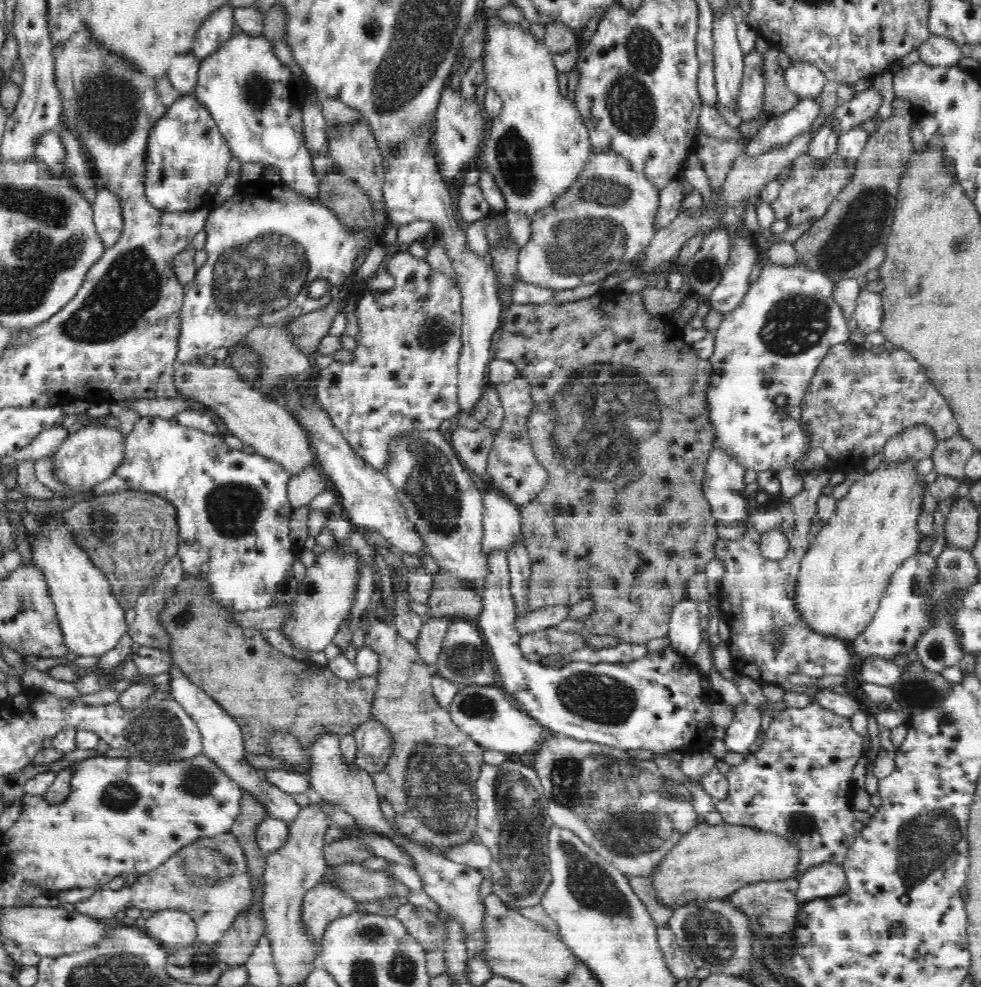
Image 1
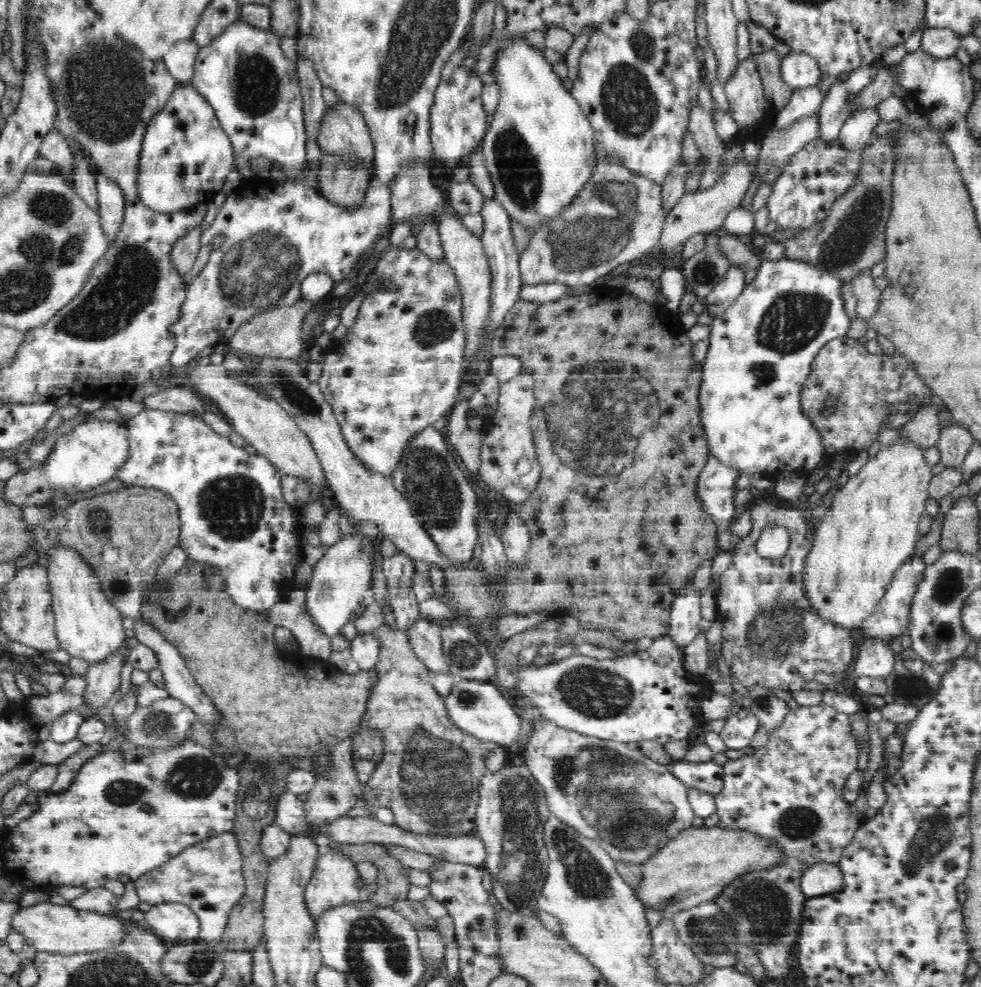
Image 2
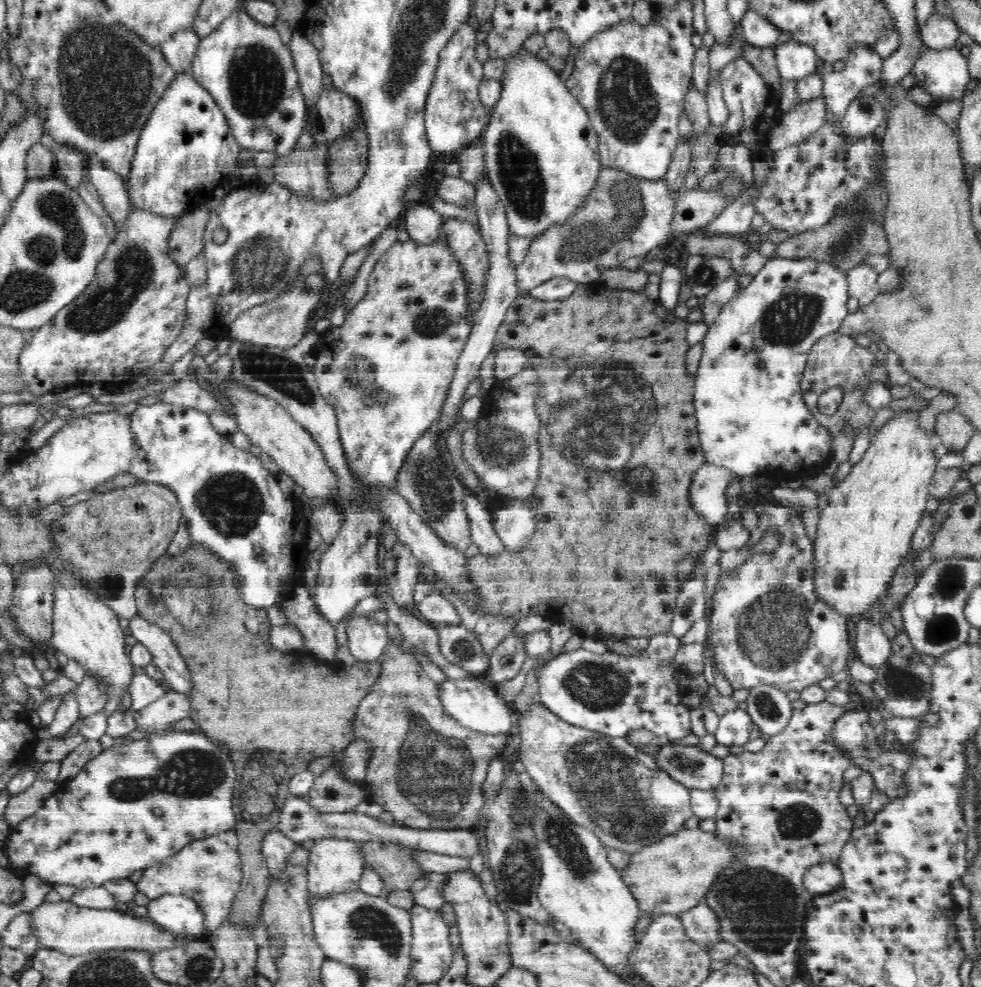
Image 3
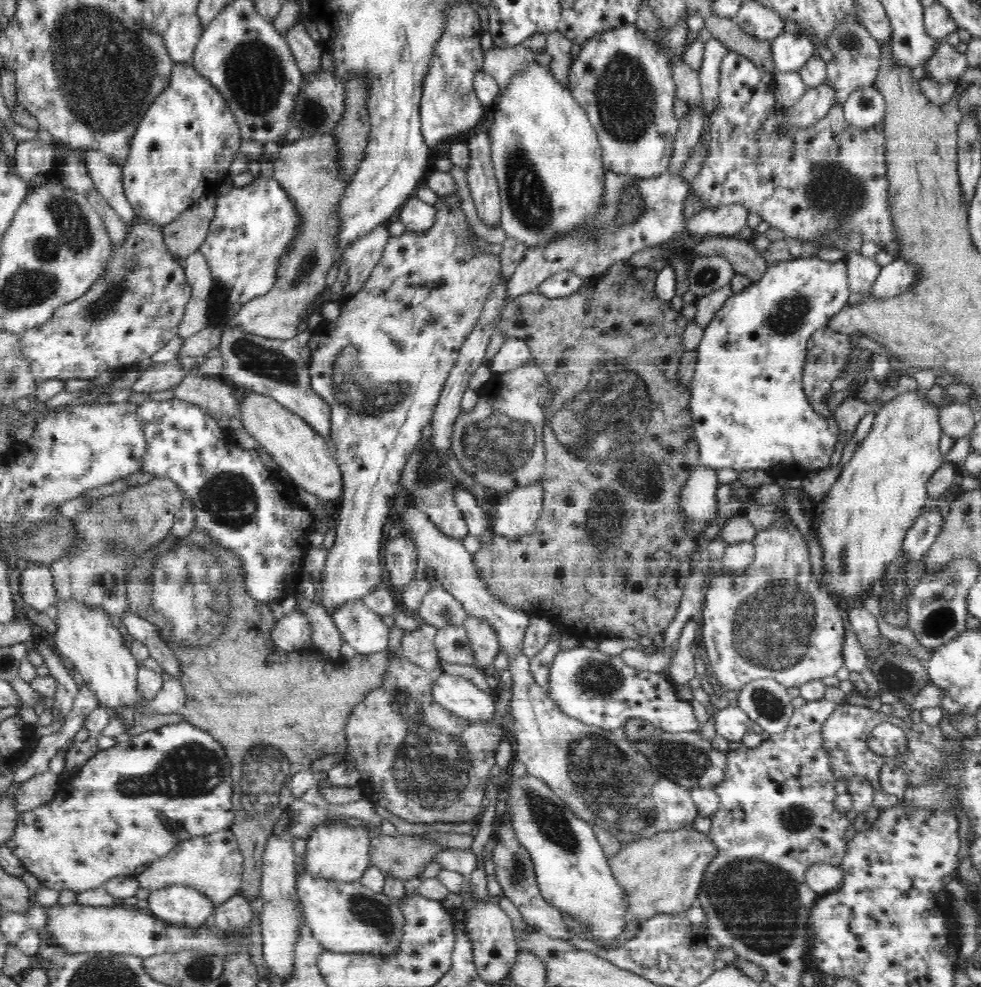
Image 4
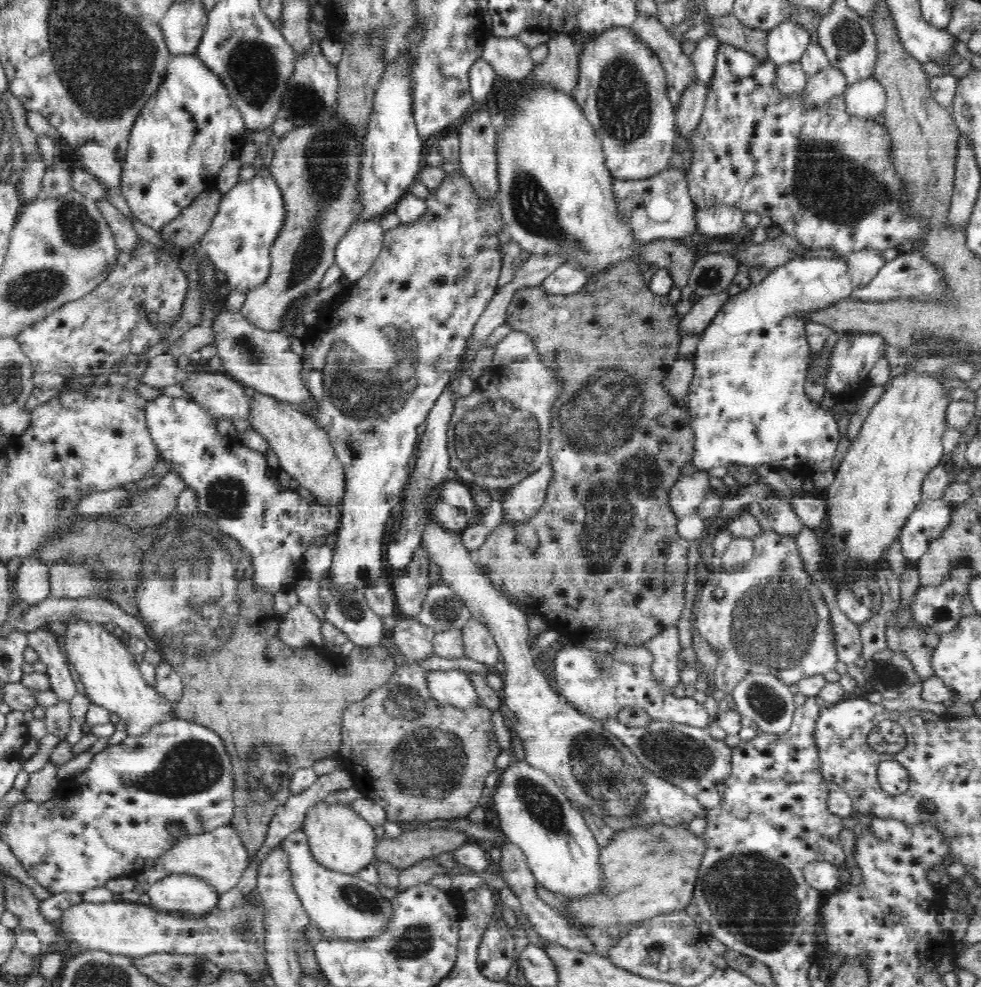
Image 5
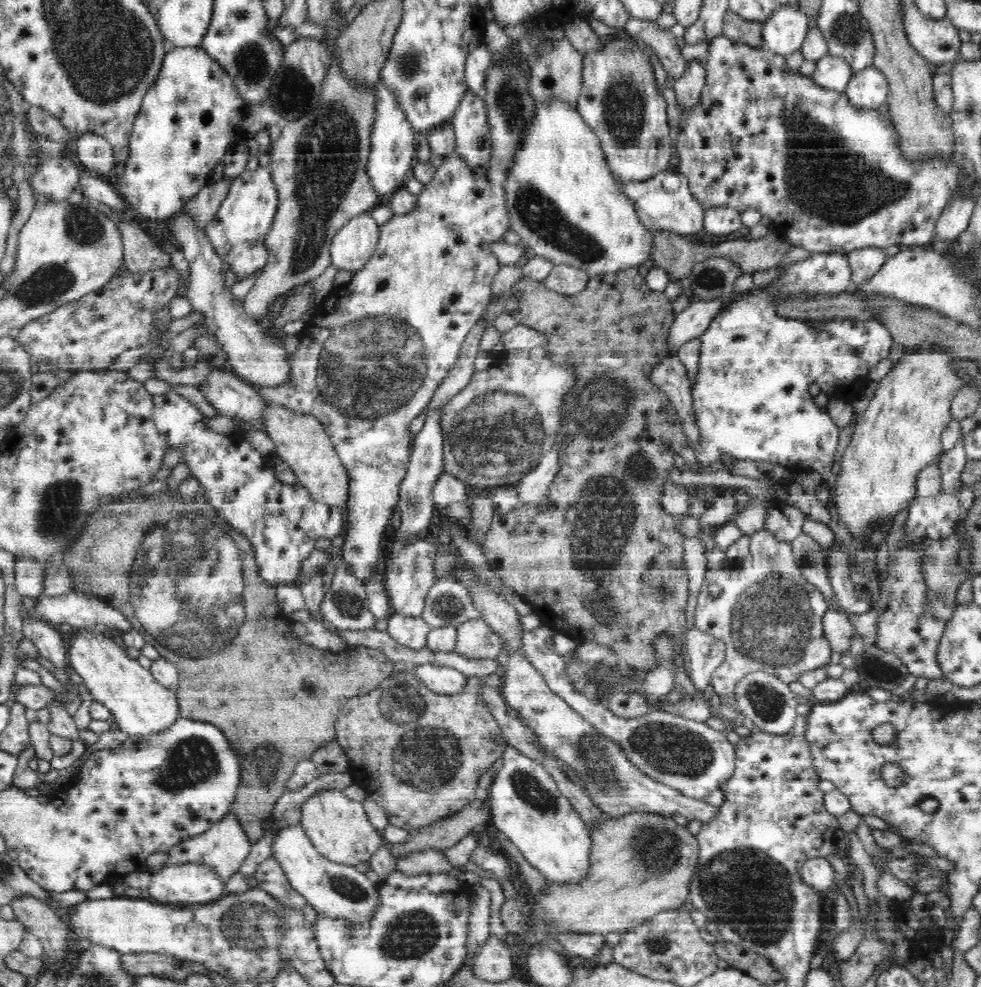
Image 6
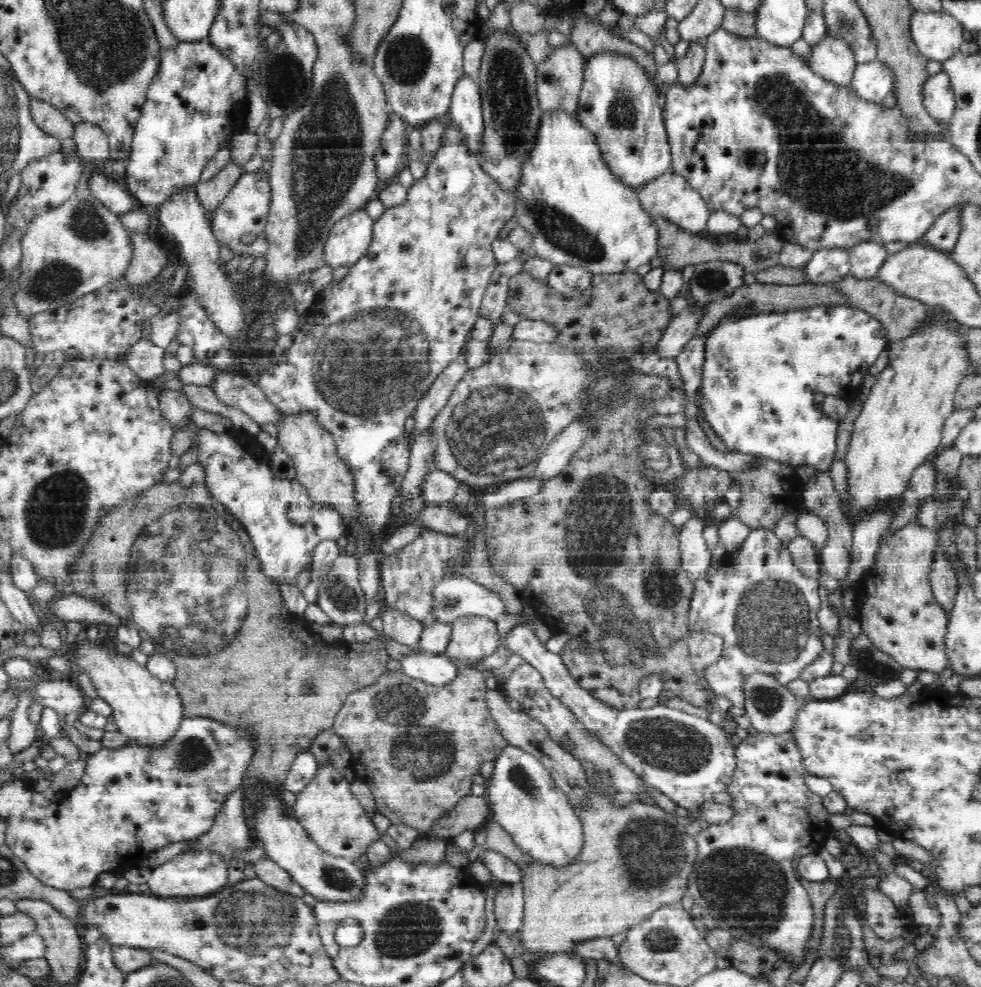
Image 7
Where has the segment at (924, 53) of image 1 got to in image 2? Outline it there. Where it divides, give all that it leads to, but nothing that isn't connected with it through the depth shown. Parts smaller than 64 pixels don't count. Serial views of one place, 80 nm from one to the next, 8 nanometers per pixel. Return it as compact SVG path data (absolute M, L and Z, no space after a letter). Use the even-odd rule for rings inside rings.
M927 27L921 35L921 49L930 58L954 58L961 37L946 27Z

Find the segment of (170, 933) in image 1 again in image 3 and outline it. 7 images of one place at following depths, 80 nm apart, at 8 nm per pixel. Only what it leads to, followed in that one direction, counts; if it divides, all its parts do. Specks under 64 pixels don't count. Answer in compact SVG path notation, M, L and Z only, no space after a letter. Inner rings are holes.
M168 895L150 899L147 904L150 922L175 937L203 937L203 914L186 895Z

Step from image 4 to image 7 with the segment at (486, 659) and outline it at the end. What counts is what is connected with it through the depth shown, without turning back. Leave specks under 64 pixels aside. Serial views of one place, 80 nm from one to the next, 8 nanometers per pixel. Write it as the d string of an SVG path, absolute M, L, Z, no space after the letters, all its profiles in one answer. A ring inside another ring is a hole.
M464 615L459 616L451 622L453 635L450 637L448 647L444 650L444 655L450 658L457 658L464 664L480 662L495 651L495 648L502 643L498 635L498 628L493 620L481 617Z

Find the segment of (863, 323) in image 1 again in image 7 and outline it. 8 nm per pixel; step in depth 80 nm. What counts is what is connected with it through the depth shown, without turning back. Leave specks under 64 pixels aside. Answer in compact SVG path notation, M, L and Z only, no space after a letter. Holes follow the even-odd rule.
M864 242L849 249L849 255L849 275L856 279L869 279L877 274L889 254L884 243Z

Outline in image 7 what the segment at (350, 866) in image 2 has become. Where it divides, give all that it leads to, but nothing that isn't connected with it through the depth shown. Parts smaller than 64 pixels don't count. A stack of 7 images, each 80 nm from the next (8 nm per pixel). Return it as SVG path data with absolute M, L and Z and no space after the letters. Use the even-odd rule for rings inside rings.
M332 765L318 767L310 782L297 794L293 818L302 824L308 837L327 855L353 860L368 855L369 848L380 840L380 834L341 772L342 769Z

